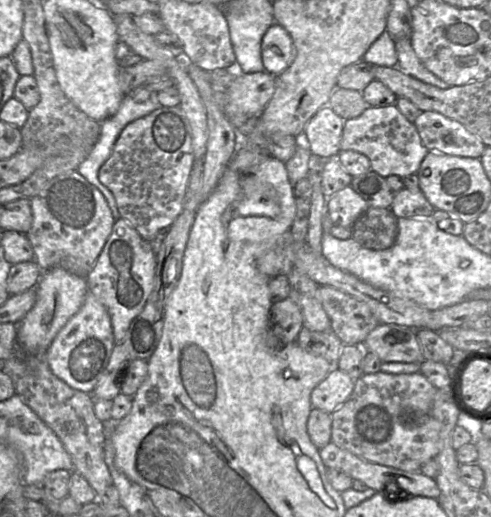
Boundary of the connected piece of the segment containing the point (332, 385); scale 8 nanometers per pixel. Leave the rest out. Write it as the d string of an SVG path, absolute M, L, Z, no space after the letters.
M337 366L313 389L311 405L332 413L352 394L355 381Z

